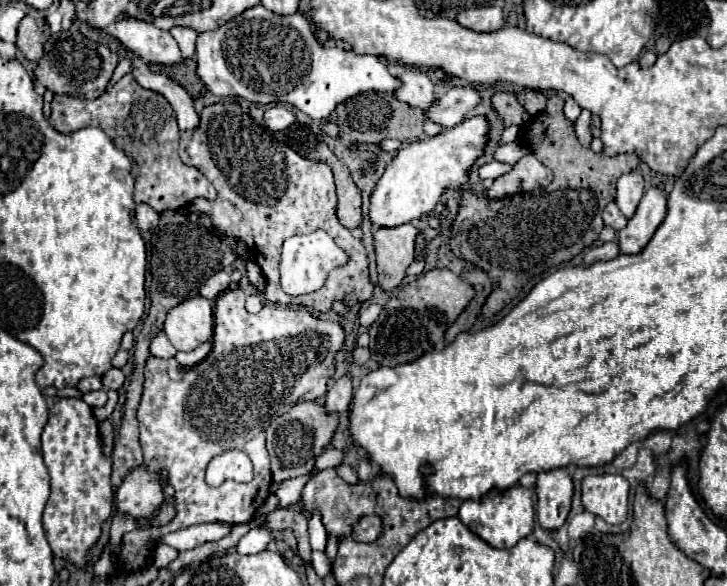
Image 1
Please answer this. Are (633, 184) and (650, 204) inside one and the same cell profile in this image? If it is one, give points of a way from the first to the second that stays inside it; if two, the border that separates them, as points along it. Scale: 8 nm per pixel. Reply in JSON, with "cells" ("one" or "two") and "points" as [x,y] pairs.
{"cells":"two","points":[[628,219],[632,218],[636,213],[646,186]]}

